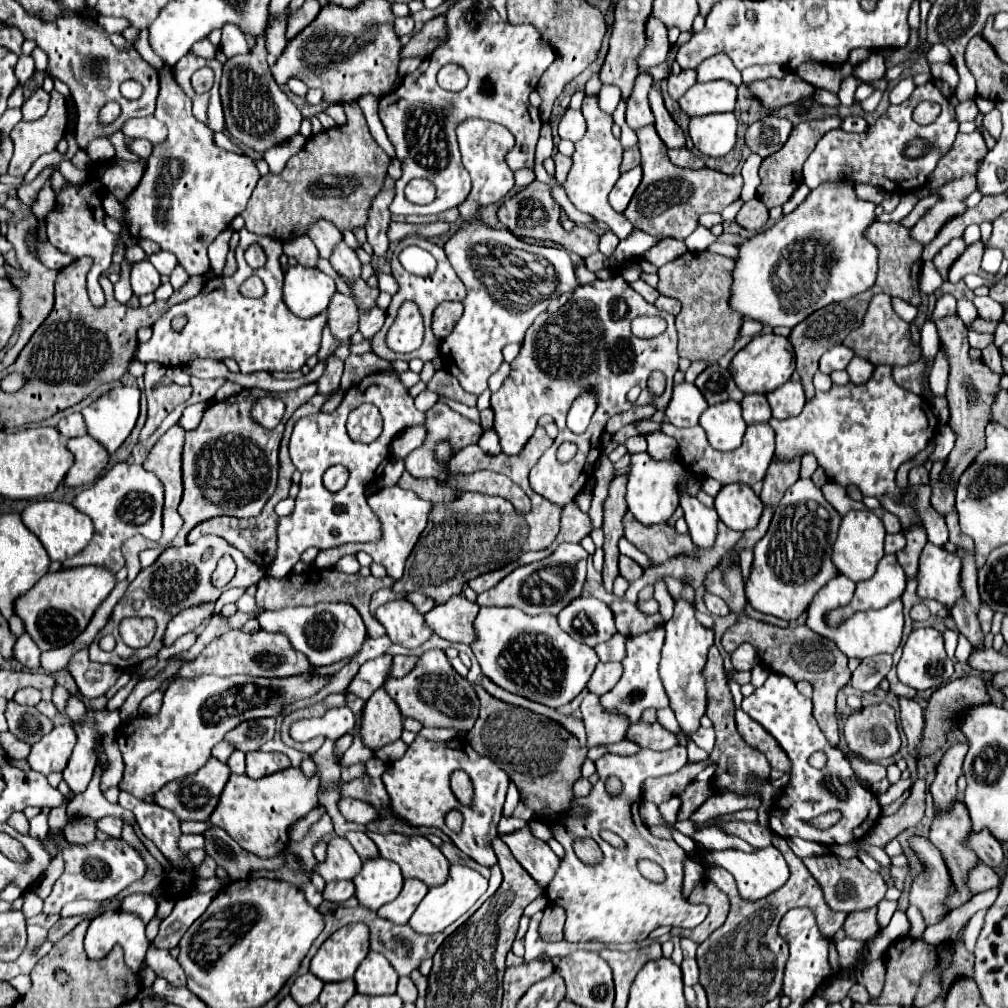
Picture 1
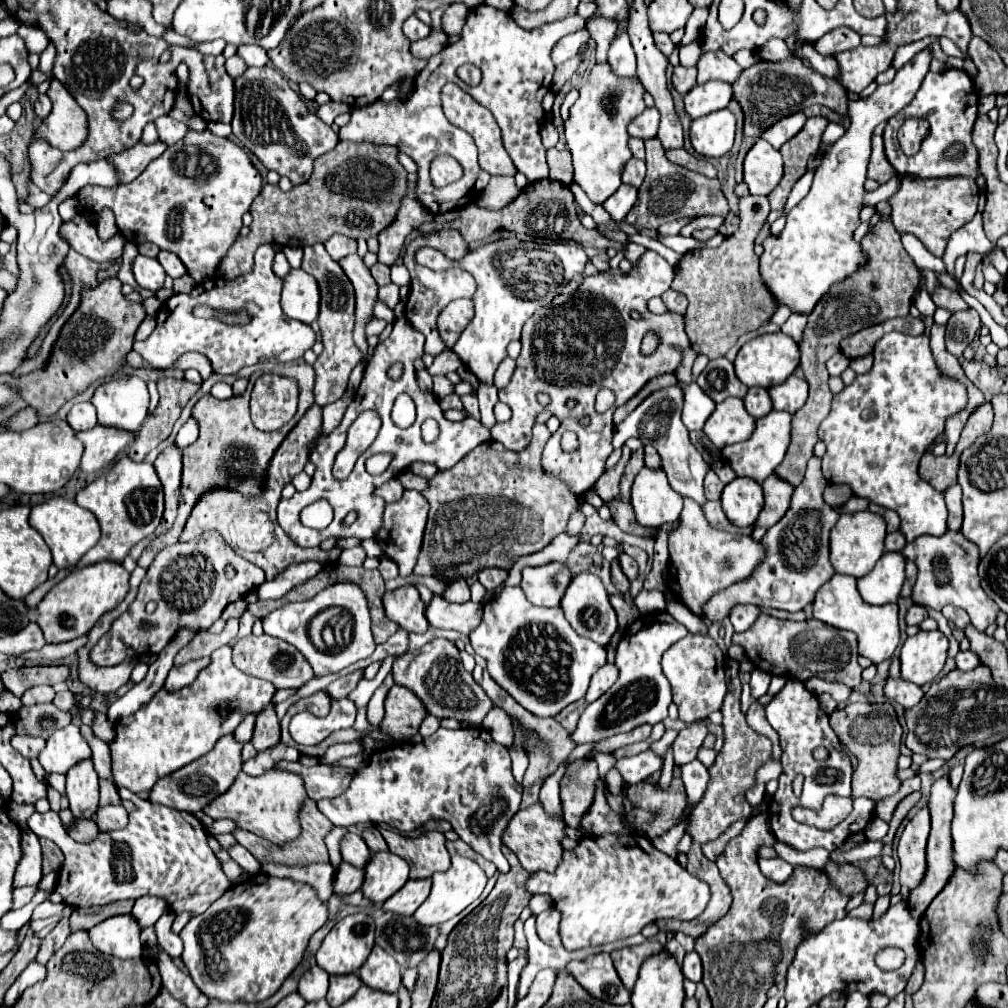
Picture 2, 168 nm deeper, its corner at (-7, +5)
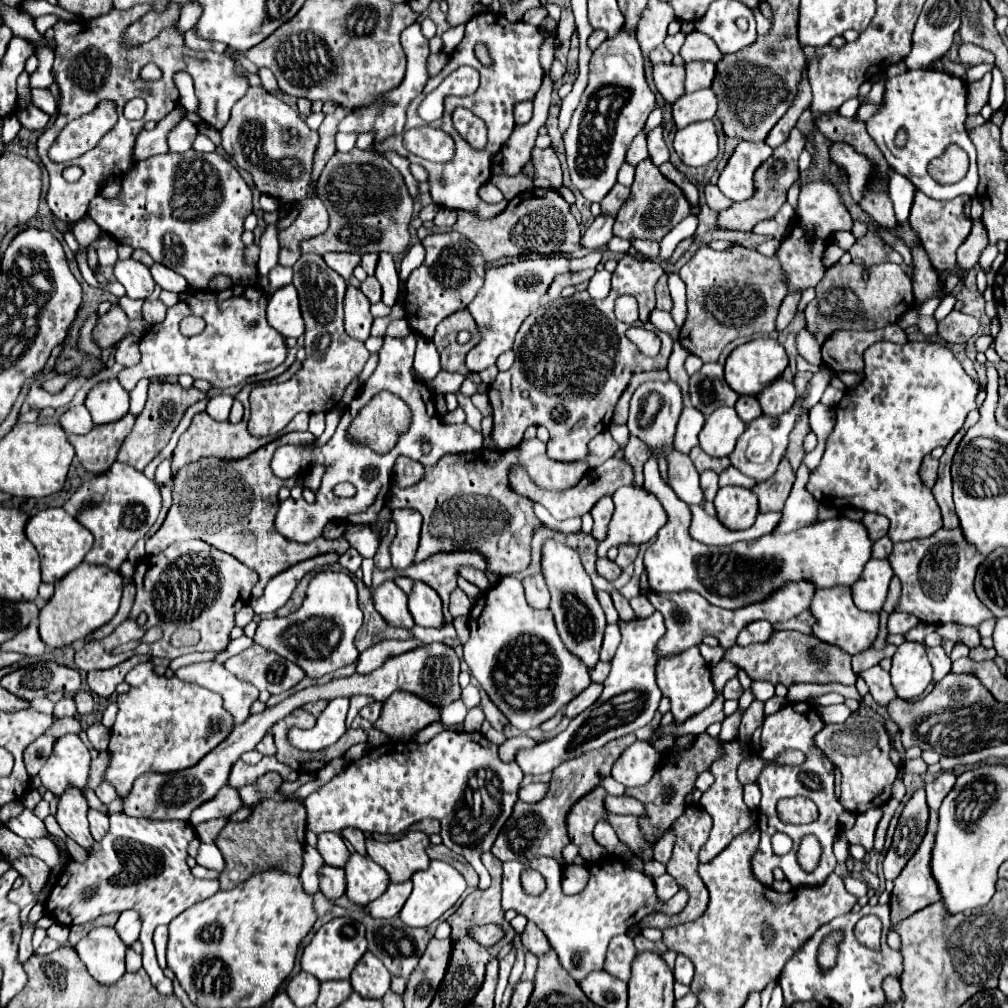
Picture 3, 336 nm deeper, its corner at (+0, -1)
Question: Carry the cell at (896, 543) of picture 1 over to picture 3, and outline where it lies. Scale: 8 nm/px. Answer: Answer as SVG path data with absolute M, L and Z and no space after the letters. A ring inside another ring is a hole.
M888 536L876 540L872 546L872 558L888 558L890 552L892 552L892 540Z

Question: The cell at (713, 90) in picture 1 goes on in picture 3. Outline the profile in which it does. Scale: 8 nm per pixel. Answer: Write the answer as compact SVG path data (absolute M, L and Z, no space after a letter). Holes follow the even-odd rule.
M706 88L706 90L680 96L672 104L672 116L676 126L684 128L698 120L712 120L716 114L716 108L718 108L716 94L710 88Z

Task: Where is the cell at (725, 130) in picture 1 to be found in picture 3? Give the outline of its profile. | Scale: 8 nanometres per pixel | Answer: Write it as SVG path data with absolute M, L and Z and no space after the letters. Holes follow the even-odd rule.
M712 120L690 124L676 132L674 150L688 166L706 166L718 156L718 134Z

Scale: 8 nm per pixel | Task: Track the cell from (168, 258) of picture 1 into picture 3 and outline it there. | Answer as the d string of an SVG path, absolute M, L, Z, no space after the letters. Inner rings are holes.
M154 264L150 268L156 284L164 290L170 290L170 292L176 292L176 294L182 294L186 288L188 288L188 282L184 280L184 276L180 276L178 272L166 268L164 264Z

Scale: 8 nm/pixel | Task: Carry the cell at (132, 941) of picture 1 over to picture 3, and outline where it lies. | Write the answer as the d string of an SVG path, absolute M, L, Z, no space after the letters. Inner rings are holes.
M94 928L78 944L78 956L88 972L102 984L114 984L124 976L124 956L128 946L114 928Z

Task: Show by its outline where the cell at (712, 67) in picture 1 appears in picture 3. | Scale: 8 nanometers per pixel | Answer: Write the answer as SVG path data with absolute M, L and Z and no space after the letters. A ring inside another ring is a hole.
M690 62L690 64L686 64L686 92L710 88L714 76L716 76L716 66L712 62Z

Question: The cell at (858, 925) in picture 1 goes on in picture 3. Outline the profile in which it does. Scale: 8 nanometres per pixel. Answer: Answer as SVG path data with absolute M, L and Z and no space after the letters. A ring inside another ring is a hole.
M845 877L843 880L848 892L855 895L857 898L867 895L868 886L864 882L852 877Z

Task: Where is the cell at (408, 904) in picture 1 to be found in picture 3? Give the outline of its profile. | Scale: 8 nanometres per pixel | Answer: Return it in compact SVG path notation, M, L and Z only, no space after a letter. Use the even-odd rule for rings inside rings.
M402 882L402 884L390 884L388 890L378 898L374 900L372 904L368 904L368 912L370 916L376 916L376 918L394 918L400 914L400 908L402 904L408 900L412 892L412 882Z

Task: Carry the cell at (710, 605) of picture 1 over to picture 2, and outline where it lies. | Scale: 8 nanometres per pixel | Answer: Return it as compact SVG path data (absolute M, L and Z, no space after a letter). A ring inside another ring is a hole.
M751 604L735 606L735 610L731 612L731 624L735 626L735 632L749 630L755 624L755 620L759 618L759 614L761 614L759 606L751 606Z

